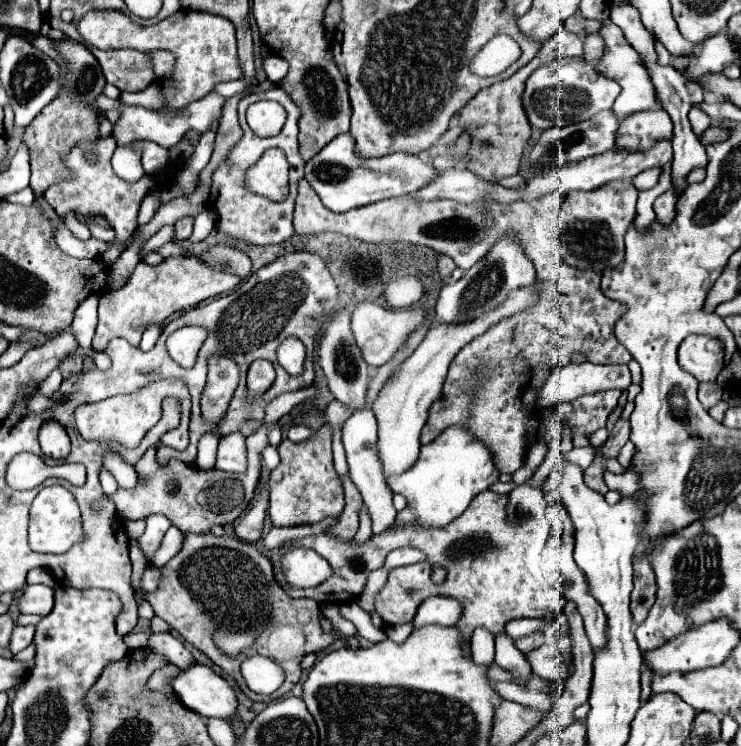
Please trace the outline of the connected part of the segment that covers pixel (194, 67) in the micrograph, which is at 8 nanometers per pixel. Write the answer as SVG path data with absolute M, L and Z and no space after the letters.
M179 9L167 19L157 25L143 27L131 21L127 15L119 11L89 11L79 25L81 37L99 47L99 49L119 49L119 47L133 47L133 49L165 49L177 55L173 77L159 79L143 91L137 93L121 93L121 101L129 105L141 105L145 109L167 109L177 111L191 101L197 101L213 91L217 83L239 79L241 67L237 59L237 41L235 41L235 27L229 19L201 13L195 9Z

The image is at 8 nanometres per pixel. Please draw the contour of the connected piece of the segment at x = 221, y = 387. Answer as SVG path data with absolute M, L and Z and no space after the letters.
M211 355L207 387L201 397L201 409L205 419L219 421L225 415L237 383L239 383L239 365L229 355Z

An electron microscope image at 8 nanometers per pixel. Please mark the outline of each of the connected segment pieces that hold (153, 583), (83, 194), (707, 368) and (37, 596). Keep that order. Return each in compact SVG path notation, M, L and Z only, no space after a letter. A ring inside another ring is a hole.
M149 565L149 567L145 569L145 573L143 573L143 581L141 581L141 585L143 585L145 591L157 591L157 587L159 587L159 579L161 579L161 569Z
M105 137L99 139L97 143L77 143L71 153L65 159L67 169L71 169L75 173L73 181L61 181L57 185L53 185L53 203L51 207L57 211L59 217L65 217L67 211L77 211L83 217L105 217L109 221L109 225L115 229L117 233L111 247L102 255L102 259L107 263L114 263L116 259L124 251L124 245L131 239L131 235L137 229L137 211L139 211L139 203L141 199L147 195L149 187L151 187L151 179L149 175L145 175L139 183L127 183L123 179L119 179L113 169L111 169L111 155L115 151L115 139L113 137ZM87 153L95 153L97 161L89 163L87 161Z
M689 335L679 345L679 363L699 381L715 381L723 369L721 341L707 335Z
M25 585L23 595L19 597L19 611L21 613L35 613L35 615L49 615L53 609L53 589L47 585Z

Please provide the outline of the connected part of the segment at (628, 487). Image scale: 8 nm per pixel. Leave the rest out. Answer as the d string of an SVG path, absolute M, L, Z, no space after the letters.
M627 469L627 473L623 473L623 475L613 475L613 473L607 471L605 473L605 483L609 485L609 489L617 487L621 497L629 497L631 493L637 491L637 475L631 469Z

